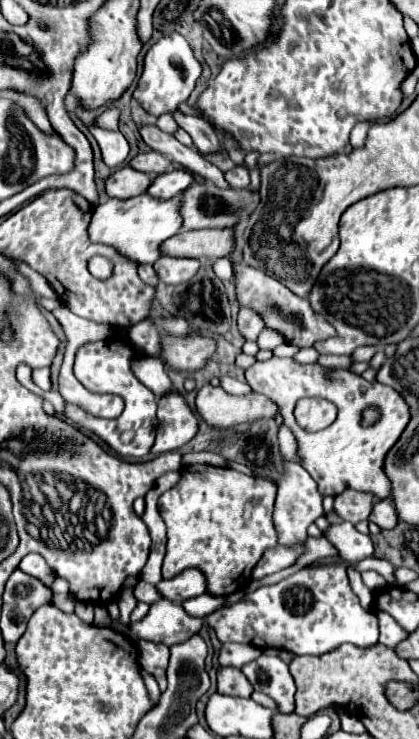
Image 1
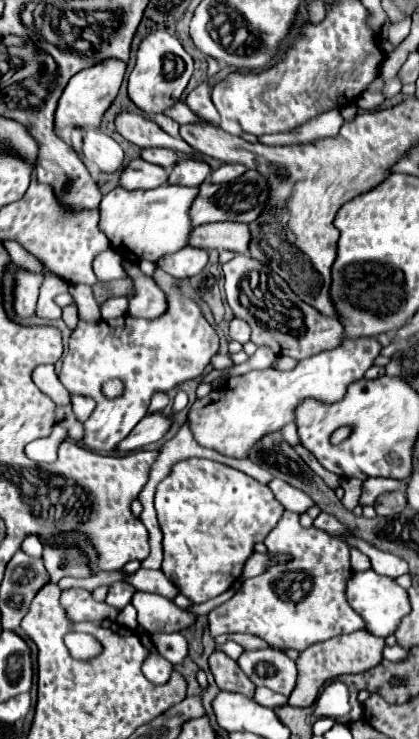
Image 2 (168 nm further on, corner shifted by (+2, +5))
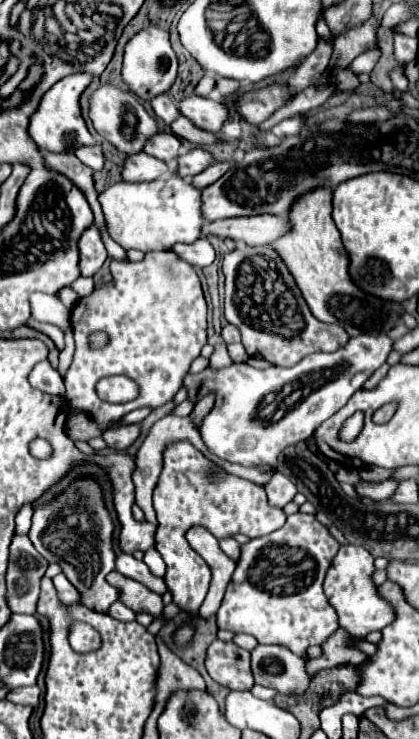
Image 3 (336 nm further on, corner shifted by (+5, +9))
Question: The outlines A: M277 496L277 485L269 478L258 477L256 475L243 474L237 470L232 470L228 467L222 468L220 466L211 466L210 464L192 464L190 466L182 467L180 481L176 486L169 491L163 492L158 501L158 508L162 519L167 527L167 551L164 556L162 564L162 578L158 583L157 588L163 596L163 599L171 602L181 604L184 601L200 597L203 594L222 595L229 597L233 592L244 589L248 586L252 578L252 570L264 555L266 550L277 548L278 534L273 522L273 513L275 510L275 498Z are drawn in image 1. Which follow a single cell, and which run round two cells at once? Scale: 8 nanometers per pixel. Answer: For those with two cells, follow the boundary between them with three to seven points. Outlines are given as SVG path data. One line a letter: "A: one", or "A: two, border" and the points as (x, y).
A: two, border (163, 579), (168, 579), (188, 567), (200, 568), (206, 578), (208, 592)

